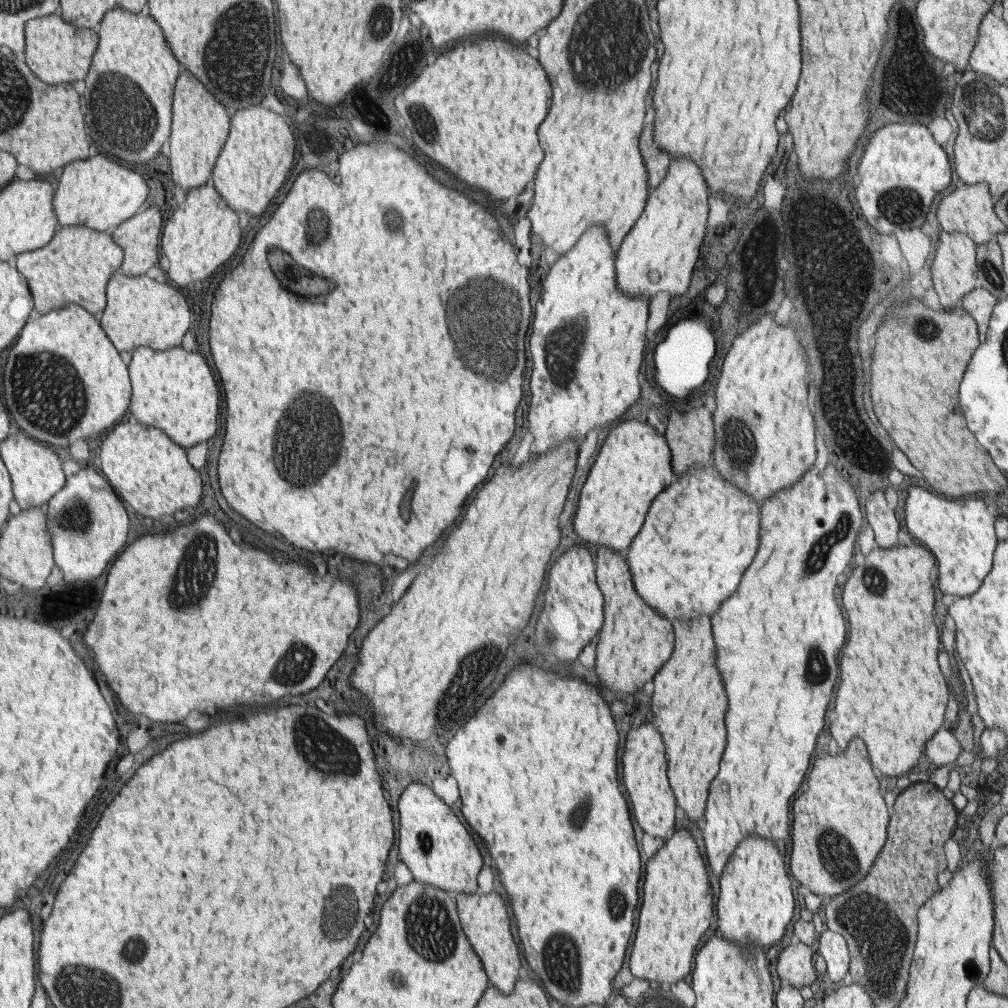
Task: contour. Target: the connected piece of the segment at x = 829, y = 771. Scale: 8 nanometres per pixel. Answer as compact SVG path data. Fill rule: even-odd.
M856 738L836 756L816 760L816 768L812 766L804 792L800 798L793 799L790 870L792 877L801 883L802 890L820 897L834 897L846 893L870 874L878 853L885 845L889 823L888 808L872 767L864 741Z

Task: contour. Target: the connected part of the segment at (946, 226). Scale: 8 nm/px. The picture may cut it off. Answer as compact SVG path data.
M965 184L945 196L939 203L936 214L940 229L946 232L959 231L969 236L976 244L986 244L998 234L1006 232L1006 225L998 218L995 211L995 199L990 195L988 184Z

